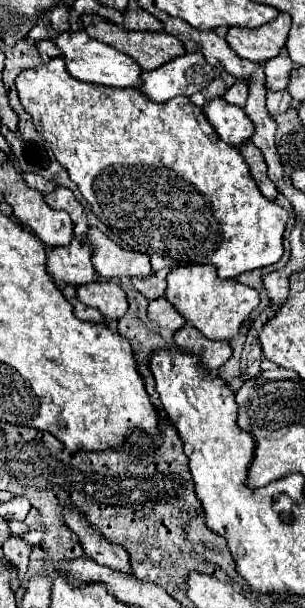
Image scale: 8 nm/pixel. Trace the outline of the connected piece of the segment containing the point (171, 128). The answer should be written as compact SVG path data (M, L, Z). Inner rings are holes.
M53 58L45 64L39 64L37 68L25 70L17 76L17 94L19 100L23 104L23 108L31 114L33 124L37 128L37 132L41 134L41 138L45 142L49 142L49 146L53 148L53 154L57 156L57 162L69 172L69 178L77 184L79 192L85 196L85 200L91 204L93 214L117 236L121 236L131 250L139 250L145 252L145 244L149 244L149 256L151 256L151 266L155 272L163 270L163 268L175 268L175 266L185 266L185 264L215 264L219 270L219 278L237 278L243 272L249 270L257 270L263 266L271 266L275 262L279 262L279 258L283 256L283 230L285 224L289 220L289 214L285 208L281 208L279 204L267 200L255 180L249 174L249 166L245 164L243 156L239 154L237 148L225 144L215 128L209 124L209 120L205 118L201 108L195 108L195 104L187 98L187 96L177 96L171 98L169 102L153 102L149 100L141 90L135 88L105 88L105 86L97 86L97 84L87 84L87 82L79 82L75 80L67 68L65 68L65 60L63 58Z

